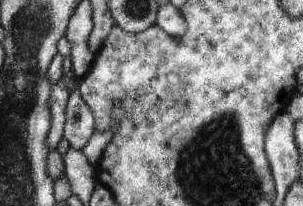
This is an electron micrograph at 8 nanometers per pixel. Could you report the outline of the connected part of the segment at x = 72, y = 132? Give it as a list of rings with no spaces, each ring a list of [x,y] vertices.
[[[75,78],[76,83],[69,94],[66,105],[66,122],[64,125],[64,138],[69,143],[70,149],[82,150],[85,143],[91,139],[95,133],[95,119],[93,113],[79,91],[79,78]]]

